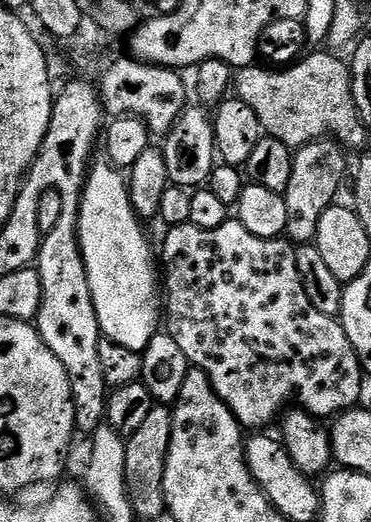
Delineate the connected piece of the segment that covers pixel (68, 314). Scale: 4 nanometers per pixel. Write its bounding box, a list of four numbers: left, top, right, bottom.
[34,161,110,435]

